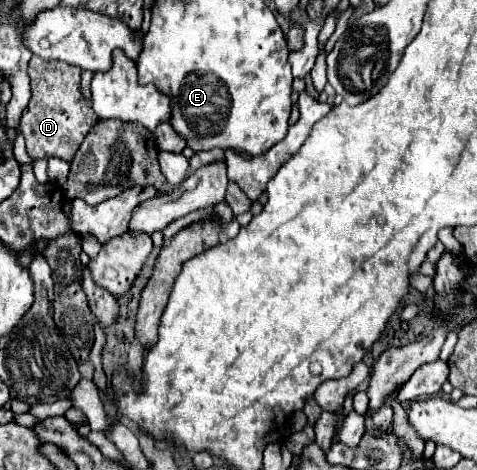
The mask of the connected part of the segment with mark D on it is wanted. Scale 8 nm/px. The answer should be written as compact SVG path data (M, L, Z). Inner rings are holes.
M36 56L30 58L28 74L32 98L22 116L20 128L26 138L26 150L34 160L54 156L70 162L90 128L98 122L92 102L80 92L80 72L80 68L68 66L66 62L44 62Z

